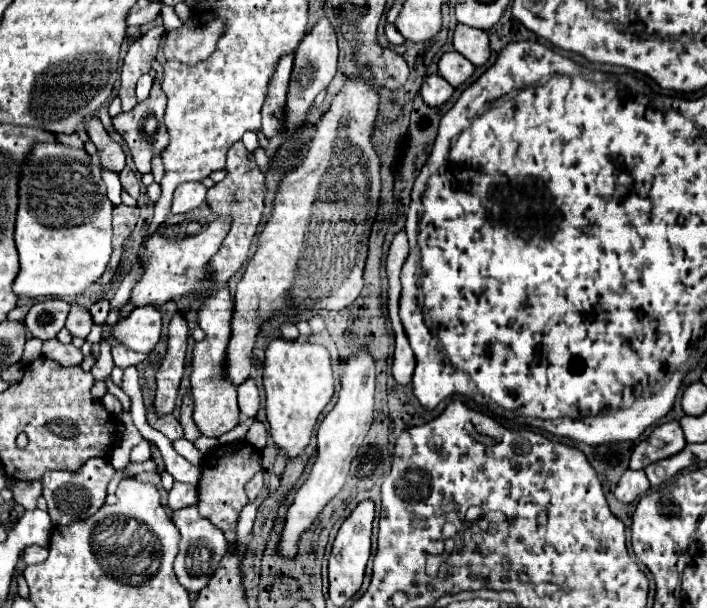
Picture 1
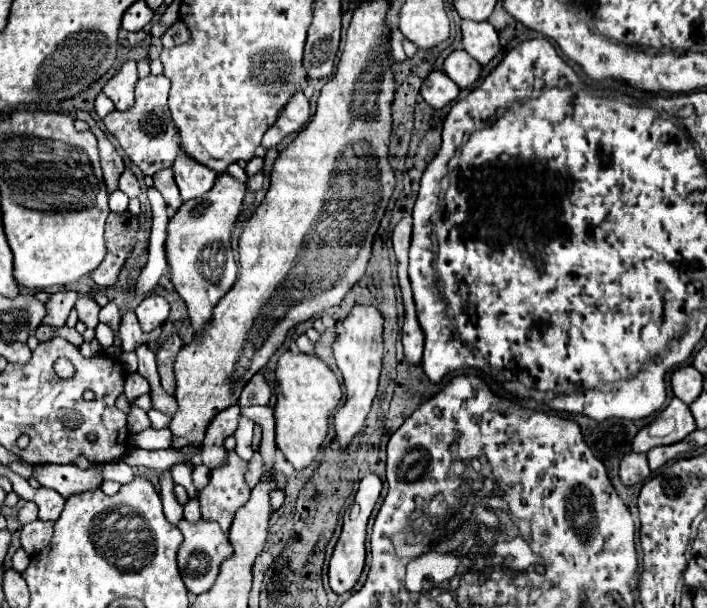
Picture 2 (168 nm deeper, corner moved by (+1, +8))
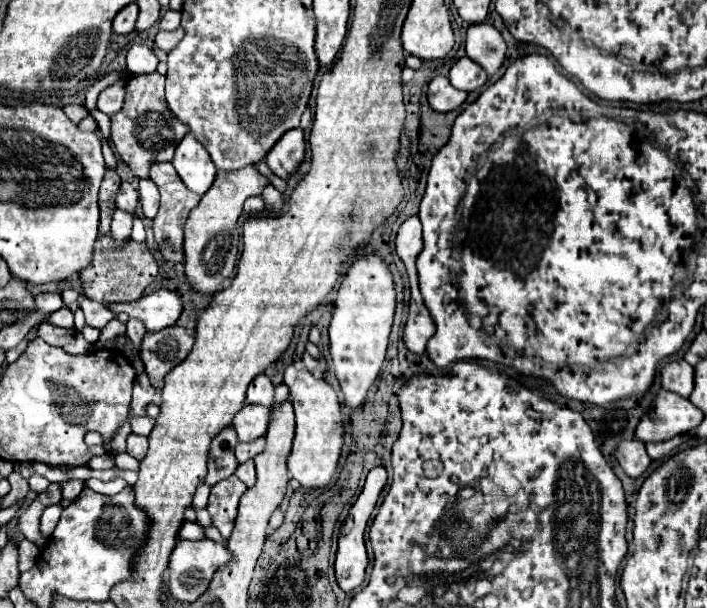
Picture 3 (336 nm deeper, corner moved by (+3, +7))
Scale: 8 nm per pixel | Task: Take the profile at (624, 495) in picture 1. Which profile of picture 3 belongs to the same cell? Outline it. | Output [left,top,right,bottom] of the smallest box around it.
[615,439,651,479]

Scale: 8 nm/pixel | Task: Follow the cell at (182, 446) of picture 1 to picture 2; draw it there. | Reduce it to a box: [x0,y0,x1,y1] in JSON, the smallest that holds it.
[129,428,171,450]

